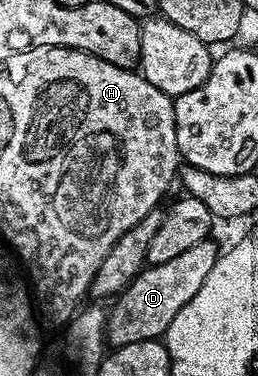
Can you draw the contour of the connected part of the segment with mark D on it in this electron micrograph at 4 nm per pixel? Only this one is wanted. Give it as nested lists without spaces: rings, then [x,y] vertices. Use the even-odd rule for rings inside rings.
[[[213,238],[205,239],[200,245],[192,245],[192,249],[172,257],[172,261],[151,263],[142,268],[142,272],[117,296],[112,305],[114,309],[109,310],[106,338],[111,348],[117,349],[136,341],[161,340],[165,336],[176,313],[196,297],[200,285],[204,285],[208,273],[212,273],[212,265],[216,265],[220,254],[220,247],[214,242]]]

